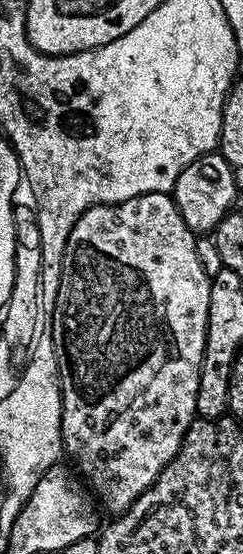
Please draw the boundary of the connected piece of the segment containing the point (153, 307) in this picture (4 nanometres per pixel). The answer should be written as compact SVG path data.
M168 192L134 196L114 206L92 206L74 224L66 240L64 259L60 265L60 283L56 293L56 311L53 312L52 346L56 350L56 359L60 369L60 435L64 441L63 453L76 461L75 469L82 475L89 487L96 489L95 497L100 497L99 505L109 510L109 515L119 516L131 508L134 500L142 496L158 480L162 468L174 460L182 440L197 417L196 397L198 380L206 348L206 324L210 312L210 284L212 279L206 276L202 260L198 260L196 247L197 235L182 220L176 202Z

